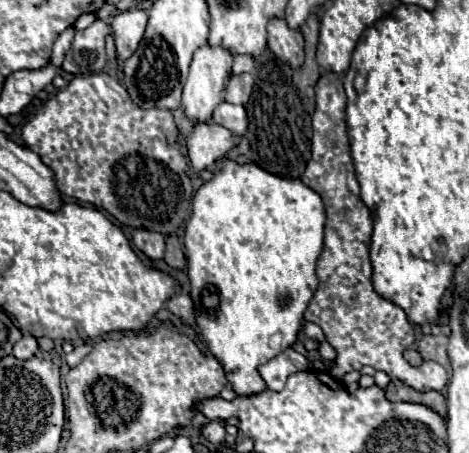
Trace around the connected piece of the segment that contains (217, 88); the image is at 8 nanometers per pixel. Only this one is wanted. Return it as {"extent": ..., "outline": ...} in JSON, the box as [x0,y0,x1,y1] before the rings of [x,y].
{"extent":[183,45,233,123],"outline":[[[203,45],[195,51],[193,61],[191,61],[191,71],[183,87],[183,109],[191,121],[205,123],[211,119],[211,111],[223,101],[223,91],[231,75],[231,65],[233,65],[233,55],[225,47]]]}

